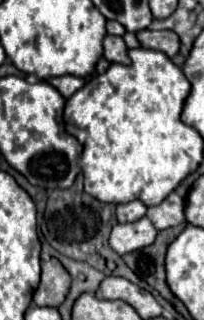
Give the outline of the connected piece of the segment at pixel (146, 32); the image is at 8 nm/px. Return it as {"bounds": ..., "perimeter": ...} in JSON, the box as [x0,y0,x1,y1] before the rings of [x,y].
{"bounds":[137,29,181,57],"perimeter":[[[143,29],[143,31],[137,33],[137,39],[139,39],[141,47],[163,51],[167,57],[177,55],[179,45],[181,45],[179,37],[173,31],[151,31],[151,29]]]}

